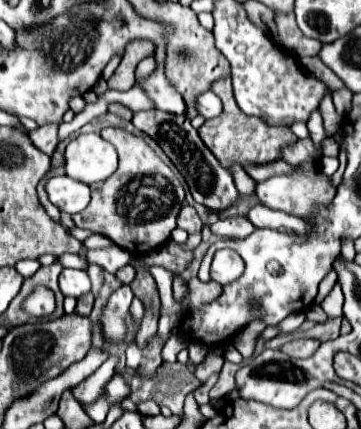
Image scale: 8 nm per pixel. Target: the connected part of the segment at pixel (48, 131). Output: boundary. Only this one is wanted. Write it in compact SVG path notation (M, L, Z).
M44 125L28 133L34 147L46 155L52 155L58 143L58 125Z

